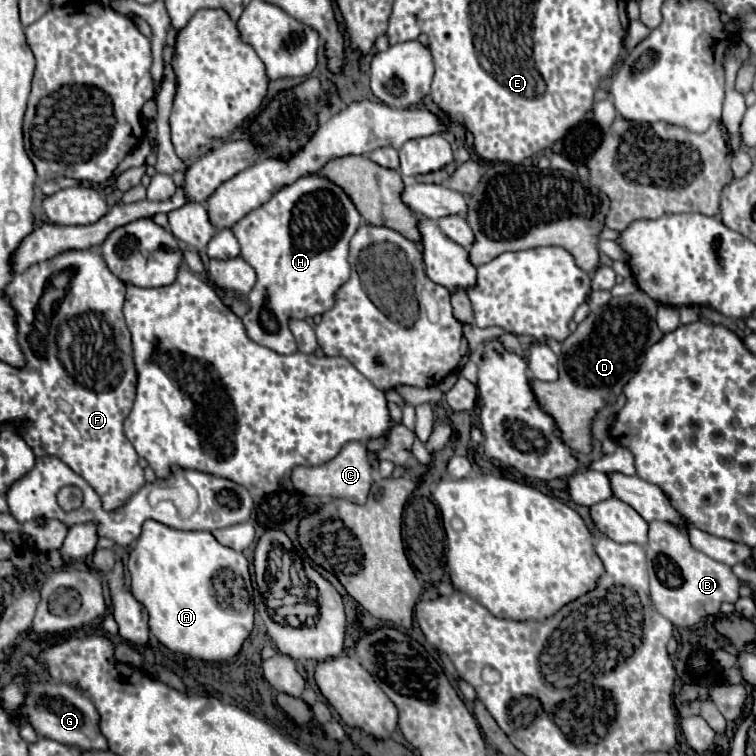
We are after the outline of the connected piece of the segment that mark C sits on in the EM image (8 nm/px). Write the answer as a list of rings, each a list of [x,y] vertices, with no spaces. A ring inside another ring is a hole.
[[[363,442],[347,444],[347,448],[343,448],[343,452],[339,452],[339,456],[335,456],[335,460],[329,460],[327,464],[311,466],[311,468],[305,468],[305,466],[293,468],[291,482],[299,492],[309,496],[345,498],[355,504],[365,504],[369,490],[373,486],[373,466],[369,460],[369,450]]]

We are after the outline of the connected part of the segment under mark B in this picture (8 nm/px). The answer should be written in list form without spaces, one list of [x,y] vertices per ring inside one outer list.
[[[667,522],[649,524],[647,570],[651,582],[651,602],[677,628],[695,628],[709,616],[717,616],[723,602],[735,604],[739,598],[739,578],[731,566],[711,560],[707,554],[695,550],[689,536]]]

